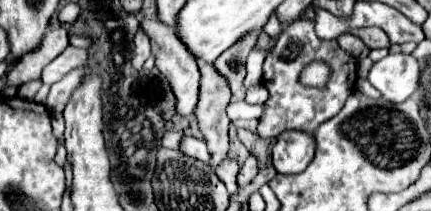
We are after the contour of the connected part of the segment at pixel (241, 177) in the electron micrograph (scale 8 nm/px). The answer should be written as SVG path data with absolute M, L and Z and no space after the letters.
M248 155L248 159L244 161L240 173L238 173L238 185L246 185L250 183L258 173L258 159L254 155Z

